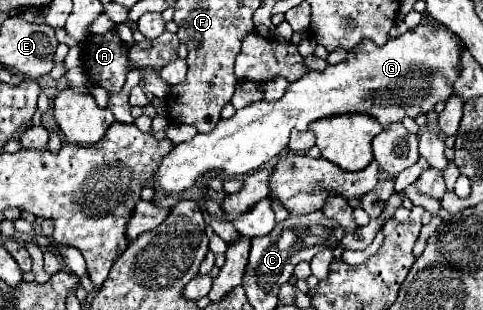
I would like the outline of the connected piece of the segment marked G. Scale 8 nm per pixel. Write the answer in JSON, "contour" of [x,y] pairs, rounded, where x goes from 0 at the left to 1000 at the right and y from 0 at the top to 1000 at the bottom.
{"contour":[[[863,84],[851,103],[851,161],[847,97],[822,123],[805,123],[793,148],[747,135],[706,206],[677,213],[673,232],[636,232],[627,252],[602,265],[582,323],[536,323],[491,355],[482,381],[453,387],[441,426],[408,432],[391,458],[362,471],[325,535],[321,581],[337,613],[371,626],[441,548],[511,561],[573,503],[594,471],[607,413],[636,419],[644,394],[681,374],[760,368],[793,406],[830,394],[834,381],[880,374],[905,329],[921,329],[938,303],[938,265],[954,219],[950,168],[959,135],[921,84],[909,97]]]}

